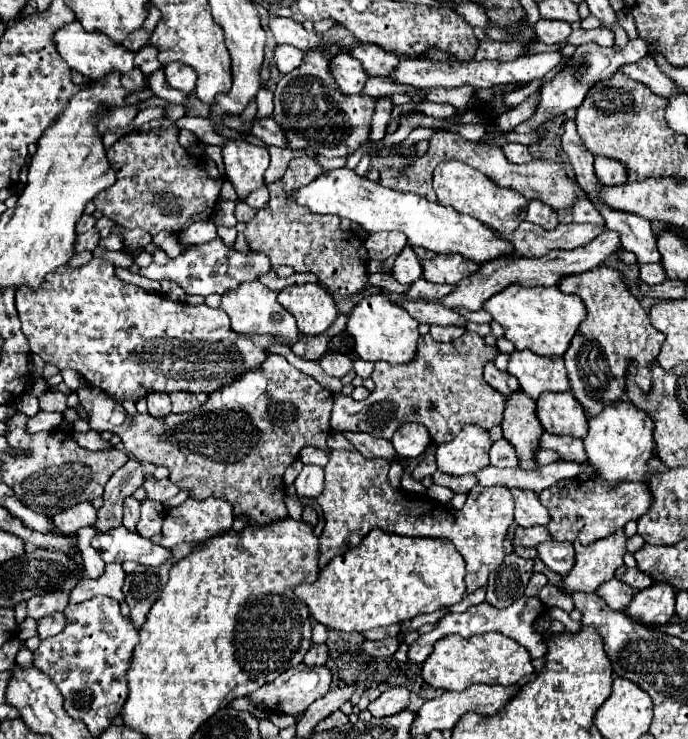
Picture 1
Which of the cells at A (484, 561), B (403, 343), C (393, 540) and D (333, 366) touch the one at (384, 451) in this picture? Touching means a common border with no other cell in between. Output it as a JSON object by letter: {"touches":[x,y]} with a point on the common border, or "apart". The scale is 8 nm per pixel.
{"A":{"touches":[372,457]},"B":"apart","C":"apart","D":"apart"}

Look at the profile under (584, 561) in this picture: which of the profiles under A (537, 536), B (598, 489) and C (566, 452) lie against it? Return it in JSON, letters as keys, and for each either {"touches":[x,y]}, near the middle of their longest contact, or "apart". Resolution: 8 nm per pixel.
{"A":"apart","B":{"touches":[595,541]},"C":"apart"}

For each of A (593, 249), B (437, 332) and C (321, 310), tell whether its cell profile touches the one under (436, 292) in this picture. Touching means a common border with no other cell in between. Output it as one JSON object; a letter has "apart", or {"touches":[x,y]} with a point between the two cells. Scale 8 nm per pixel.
{"A":{"touches":[448,294]},"B":"apart","C":"apart"}

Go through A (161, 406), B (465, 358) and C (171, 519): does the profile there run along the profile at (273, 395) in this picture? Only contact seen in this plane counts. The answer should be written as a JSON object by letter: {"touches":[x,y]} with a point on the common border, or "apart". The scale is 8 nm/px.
{"A":{"touches":[159,416]},"B":{"touches":[331,413]},"C":{"touches":[217,497]}}

